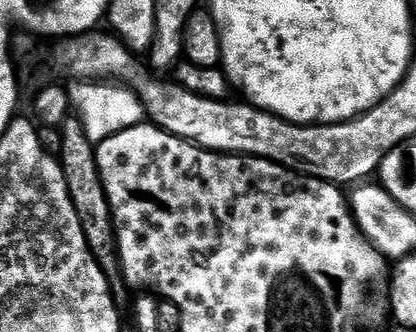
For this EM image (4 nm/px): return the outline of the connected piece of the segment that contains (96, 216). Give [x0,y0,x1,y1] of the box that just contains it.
[59,118,126,293]

